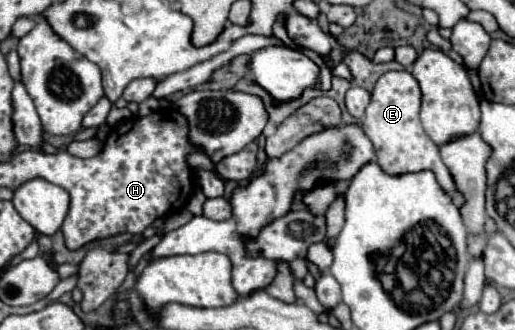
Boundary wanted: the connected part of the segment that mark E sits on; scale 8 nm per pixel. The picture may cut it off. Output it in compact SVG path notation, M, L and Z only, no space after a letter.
M409 70L387 72L379 78L379 82L375 84L375 90L371 92L371 102L361 120L361 128L367 134L367 138L373 142L375 160L383 168L383 172L399 174L399 172L433 170L441 188L453 198L453 202L457 206L461 206L463 198L455 190L453 178L439 156L439 148L421 126L419 108L421 108L421 92L419 92L419 84L411 76L411 72Z

